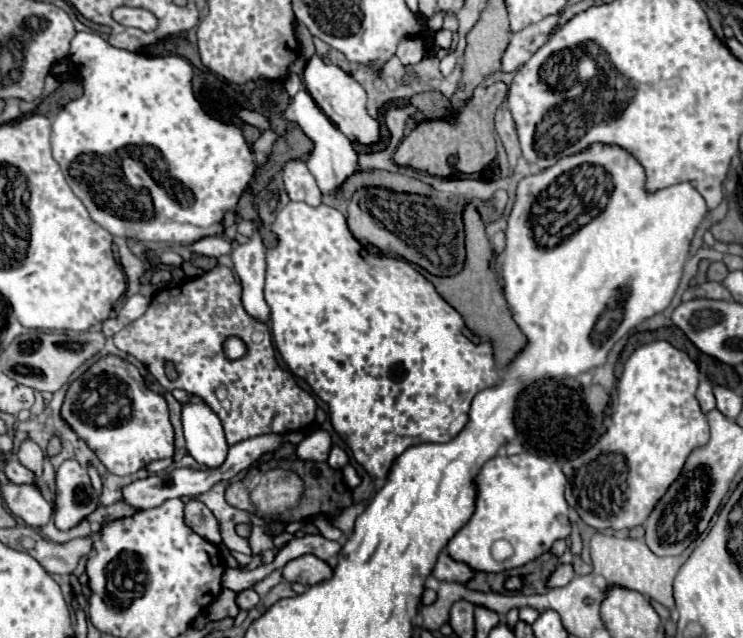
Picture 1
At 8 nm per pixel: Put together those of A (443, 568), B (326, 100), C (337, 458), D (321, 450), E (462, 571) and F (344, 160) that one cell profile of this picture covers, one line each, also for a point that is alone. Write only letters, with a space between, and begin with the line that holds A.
A E
B
C
D
F

